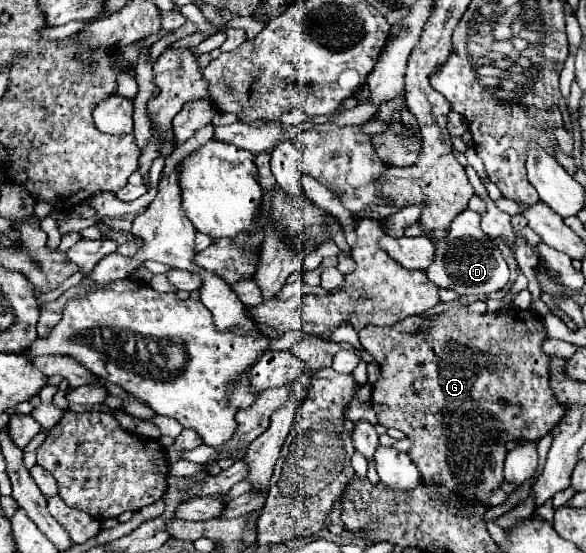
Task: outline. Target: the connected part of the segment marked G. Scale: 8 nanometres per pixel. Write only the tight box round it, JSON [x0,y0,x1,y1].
[358,307,566,505]

